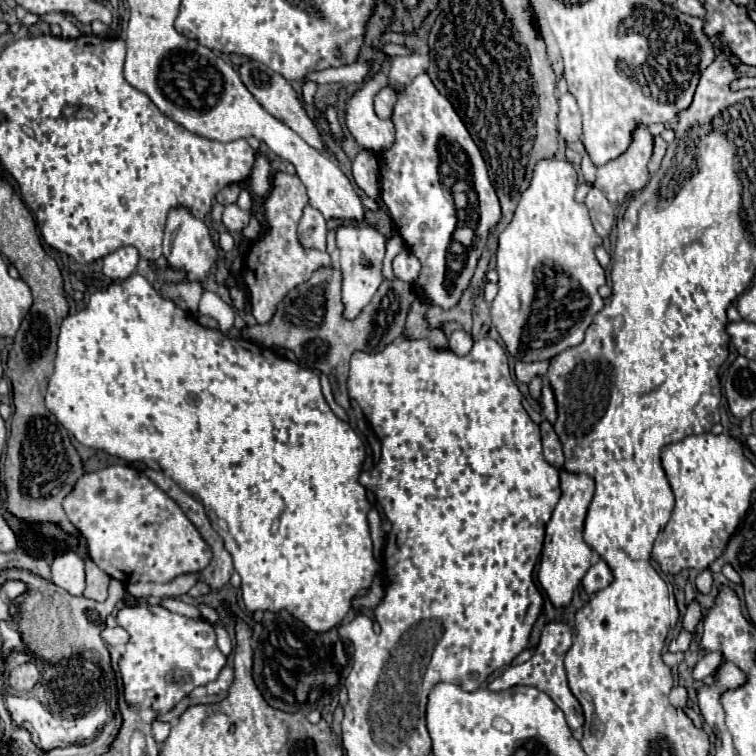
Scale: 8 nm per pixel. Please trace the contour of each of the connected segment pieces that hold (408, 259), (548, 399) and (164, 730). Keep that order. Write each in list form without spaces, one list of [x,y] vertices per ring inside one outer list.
[[[402,251],[400,255],[396,255],[396,259],[394,259],[394,275],[398,279],[408,281],[408,283],[416,283],[418,277],[420,277],[420,271],[422,271],[422,265],[410,251]]]
[[[542,383],[540,403],[542,403],[542,415],[544,415],[544,419],[554,423],[556,421],[556,401],[554,401],[554,391],[550,389],[548,383]]]
[[[154,721],[152,723],[152,731],[154,731],[154,739],[158,745],[162,745],[170,733],[170,723],[162,723],[162,721]]]

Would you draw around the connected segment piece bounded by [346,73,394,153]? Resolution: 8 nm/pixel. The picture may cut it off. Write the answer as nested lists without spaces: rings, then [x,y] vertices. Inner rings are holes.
[[[378,73],[356,91],[346,109],[346,127],[354,135],[360,149],[374,149],[376,153],[386,151],[394,143],[394,125],[390,119],[378,119],[372,107],[374,95],[388,85],[386,73]]]

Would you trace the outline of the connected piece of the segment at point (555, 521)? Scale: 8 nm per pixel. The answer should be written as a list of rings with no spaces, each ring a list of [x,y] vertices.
[[[560,469],[560,489],[562,497],[556,509],[552,511],[550,521],[546,523],[546,537],[538,571],[538,581],[556,607],[564,607],[570,603],[574,589],[578,587],[580,579],[586,575],[590,567],[592,551],[582,539],[582,527],[586,509],[594,497],[594,479],[584,473],[568,473],[566,469]]]

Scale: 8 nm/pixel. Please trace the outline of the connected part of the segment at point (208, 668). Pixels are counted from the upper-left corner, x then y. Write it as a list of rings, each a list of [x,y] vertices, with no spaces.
[[[124,605],[118,609],[116,623],[130,635],[118,663],[130,707],[142,707],[144,699],[150,699],[152,711],[168,713],[196,687],[214,681],[226,665],[226,657],[216,645],[214,627],[206,619],[170,613],[160,605]]]

